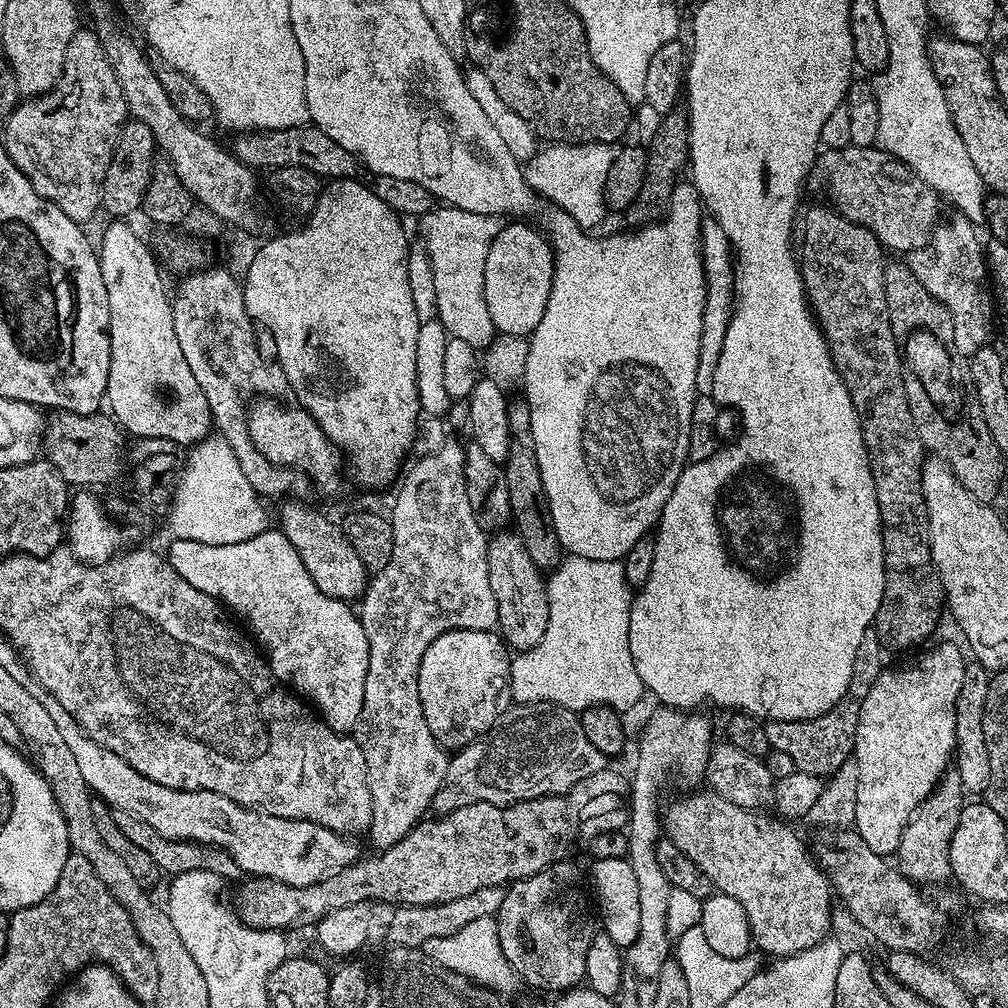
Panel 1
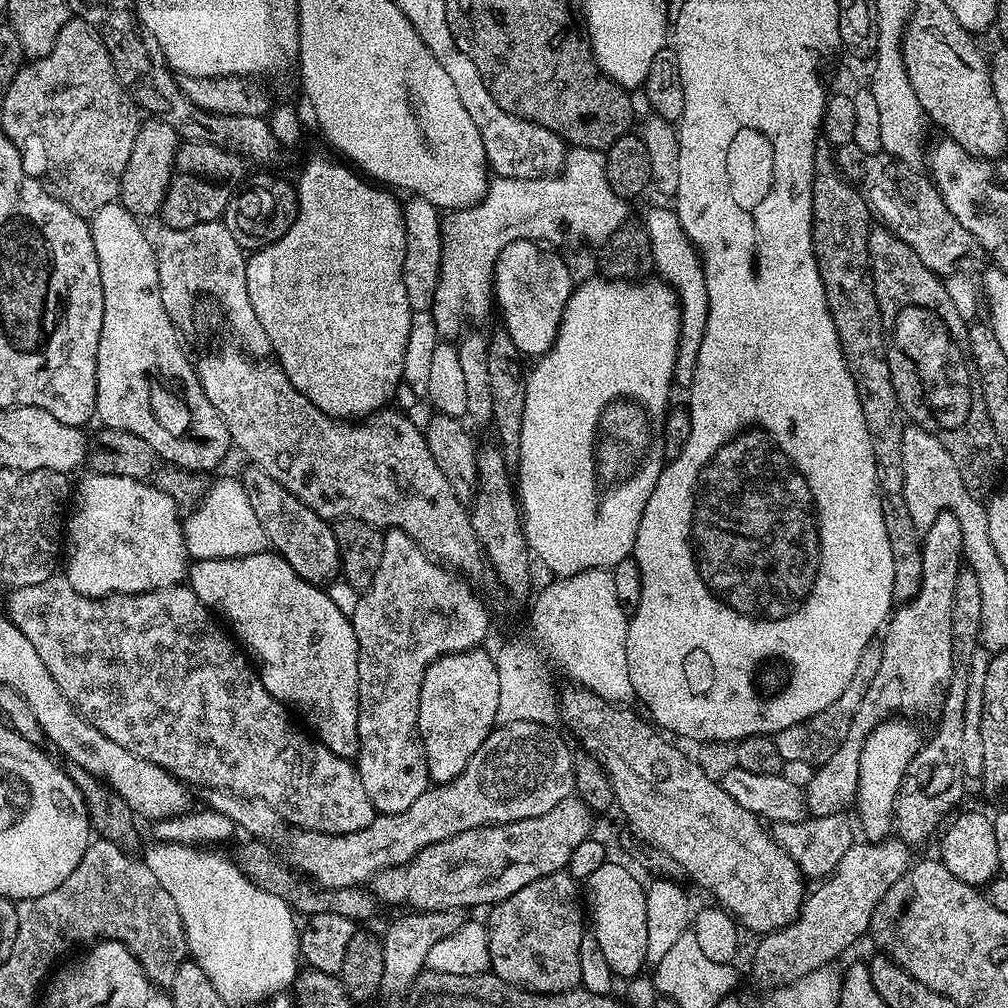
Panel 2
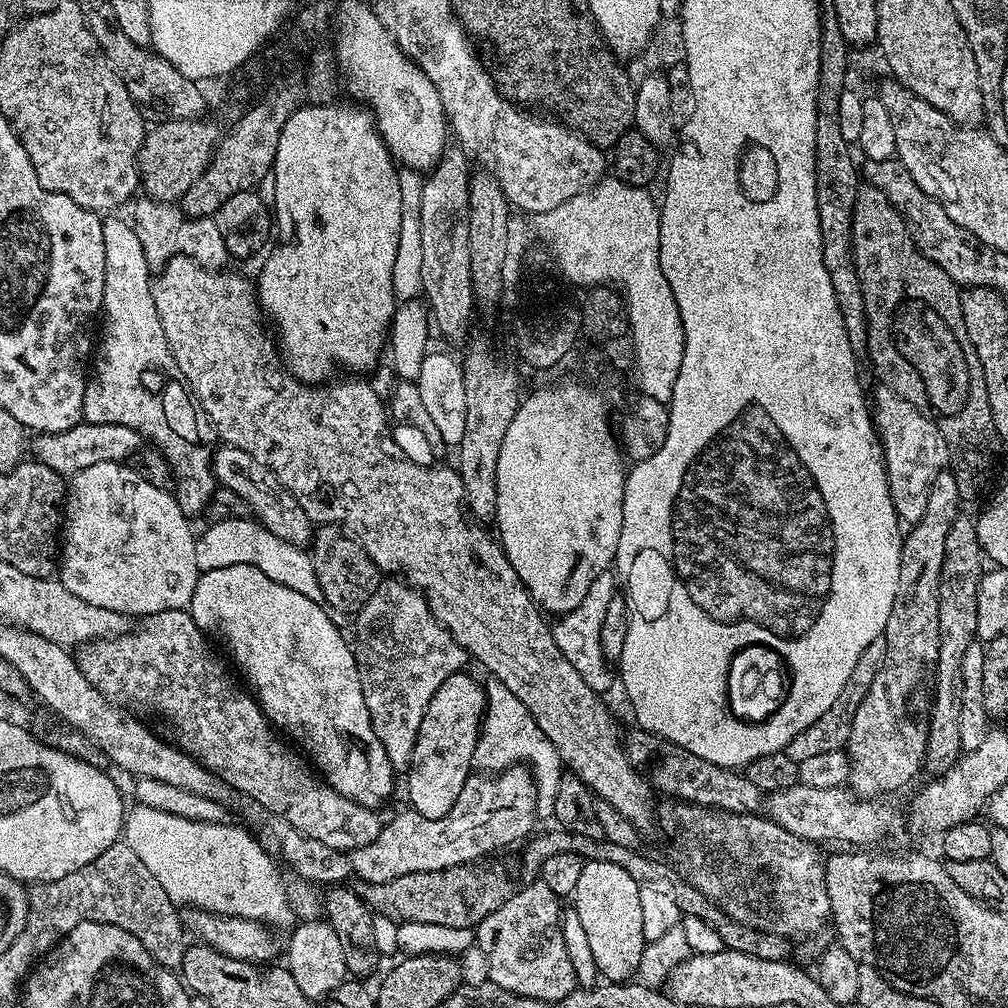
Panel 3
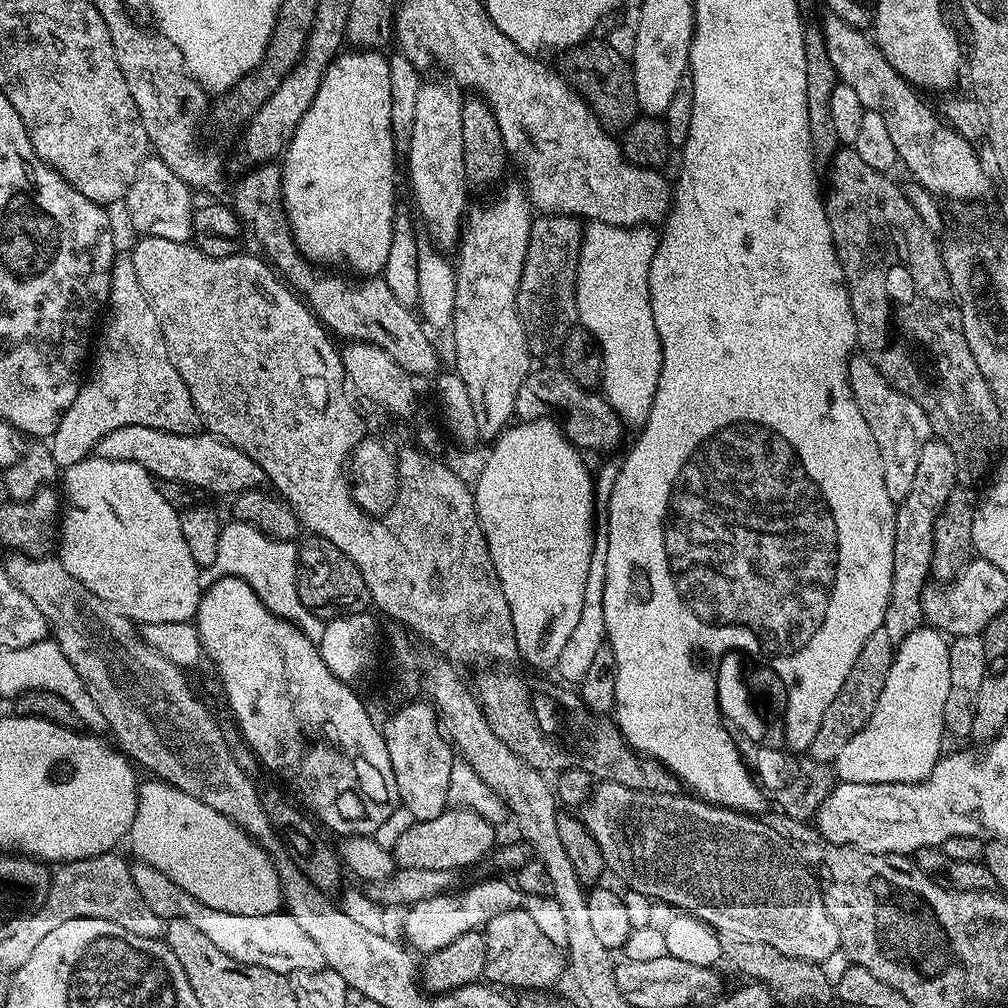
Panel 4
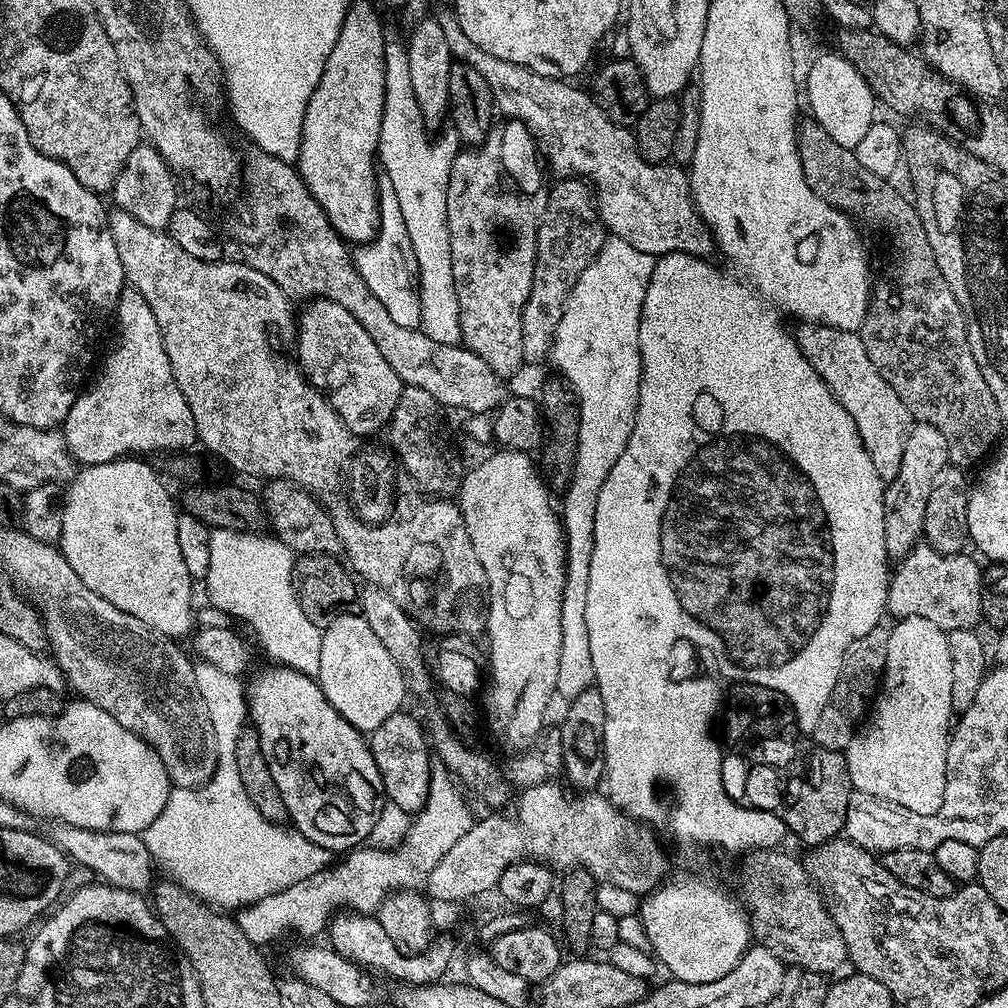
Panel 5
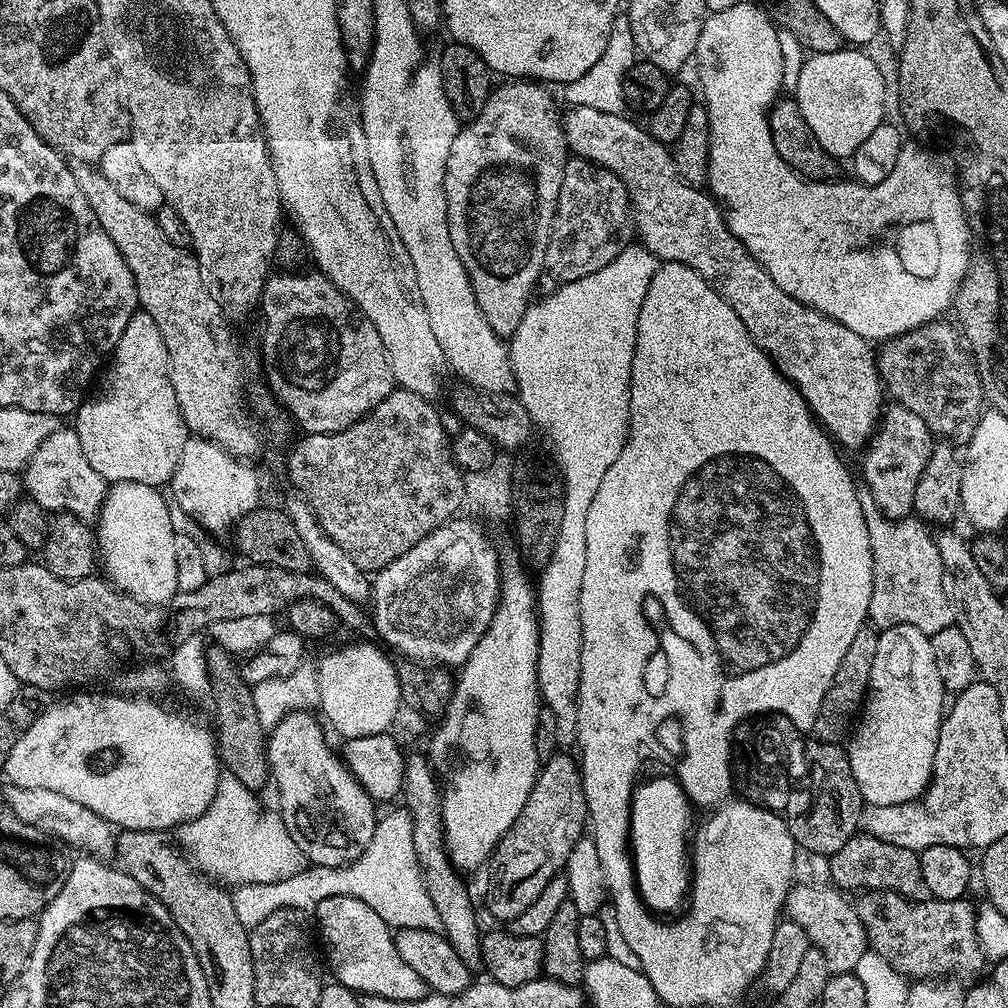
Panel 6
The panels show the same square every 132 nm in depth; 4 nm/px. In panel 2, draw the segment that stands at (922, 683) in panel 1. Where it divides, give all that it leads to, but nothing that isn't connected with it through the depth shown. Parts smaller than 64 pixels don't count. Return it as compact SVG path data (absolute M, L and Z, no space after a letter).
M900 718L880 721L866 738L862 746L862 758L858 762L858 790L854 801L854 812L860 815L858 828L864 831L863 839L868 842L889 839L894 828L896 797L900 795L902 778L910 766L916 751L922 747L922 736L912 724Z

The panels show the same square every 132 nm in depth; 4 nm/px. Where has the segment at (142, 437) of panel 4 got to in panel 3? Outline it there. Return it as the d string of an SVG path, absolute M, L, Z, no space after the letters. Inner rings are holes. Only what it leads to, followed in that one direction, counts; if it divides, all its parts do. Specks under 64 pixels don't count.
M81 422L70 430L46 432L37 435L35 439L36 441L33 439L30 444L31 455L65 478L71 478L76 473L86 470L86 466L94 466L98 462L123 464L142 446L140 433L130 430L130 426L121 424ZM231 446L217 447L212 458L212 472L216 475L216 483L221 488L234 490L248 503L251 515L258 521L259 527L270 530L274 538L282 538L282 542L290 542L294 546L304 548L311 545L314 535L312 520L298 506L298 498L282 486L282 482L258 458L254 458L246 450L238 450Z

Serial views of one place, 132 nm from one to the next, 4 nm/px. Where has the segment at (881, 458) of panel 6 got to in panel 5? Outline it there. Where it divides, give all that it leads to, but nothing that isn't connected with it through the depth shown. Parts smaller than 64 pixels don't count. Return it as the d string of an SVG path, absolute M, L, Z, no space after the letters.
M913 423L908 429L908 437L902 450L902 466L898 466L898 474L887 481L884 490L884 529L889 561L903 560L912 548L921 543L930 490L934 490L936 480L947 467L949 463L946 438L942 438L941 432L934 430L934 426Z

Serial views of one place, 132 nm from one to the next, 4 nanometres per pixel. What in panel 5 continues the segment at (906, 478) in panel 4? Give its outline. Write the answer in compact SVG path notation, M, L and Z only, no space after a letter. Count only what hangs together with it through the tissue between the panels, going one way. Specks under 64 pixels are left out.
M807 322L799 327L794 332L796 345L802 350L806 362L814 366L822 382L826 382L832 397L844 407L850 418L854 418L858 434L866 446L866 454L870 454L870 462L874 462L874 470L878 470L878 478L886 482L894 479L898 466L902 466L902 450L914 420L902 398L898 398L890 382L886 382L886 378L874 370L874 362L870 362L870 354L866 354L866 346L862 346L859 332Z

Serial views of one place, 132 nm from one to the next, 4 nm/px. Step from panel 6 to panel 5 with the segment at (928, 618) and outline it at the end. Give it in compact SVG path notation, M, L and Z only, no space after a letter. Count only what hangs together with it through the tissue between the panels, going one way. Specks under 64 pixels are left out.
M921 542L906 554L904 559L895 565L888 581L888 607L889 617L896 620L904 620L908 616L918 618L930 618L934 626L943 628L945 632L953 632L959 628L975 629L976 623L981 623L980 614L980 590L982 587L982 568L976 565L968 557L968 554L959 556L943 556L938 550L934 550L926 542Z

